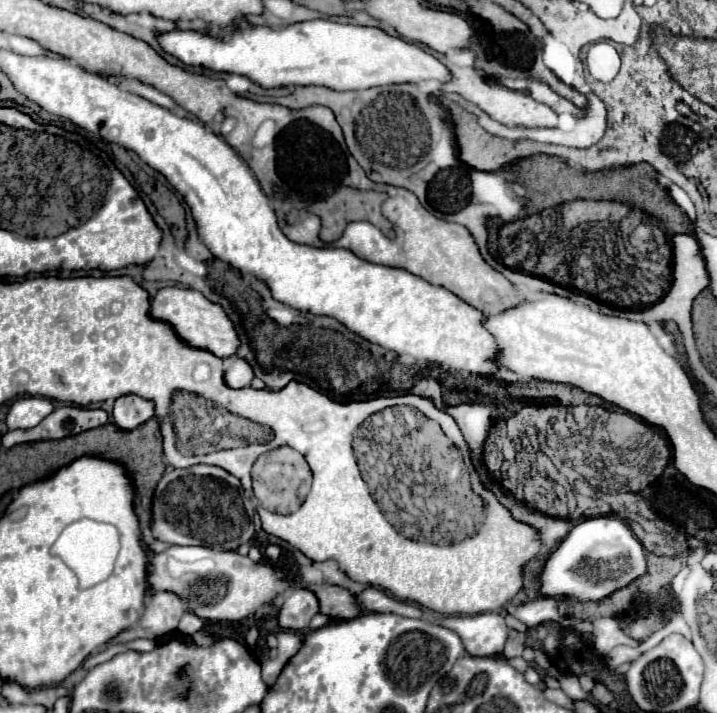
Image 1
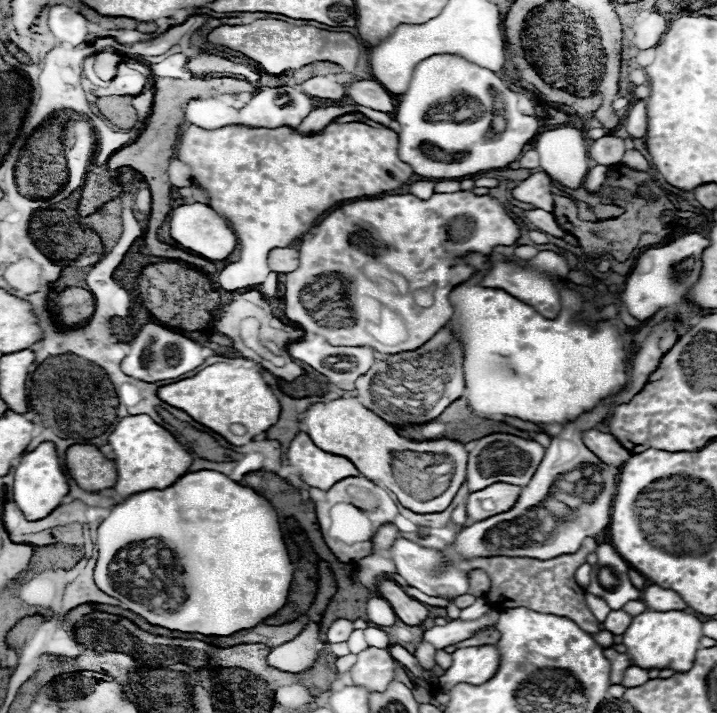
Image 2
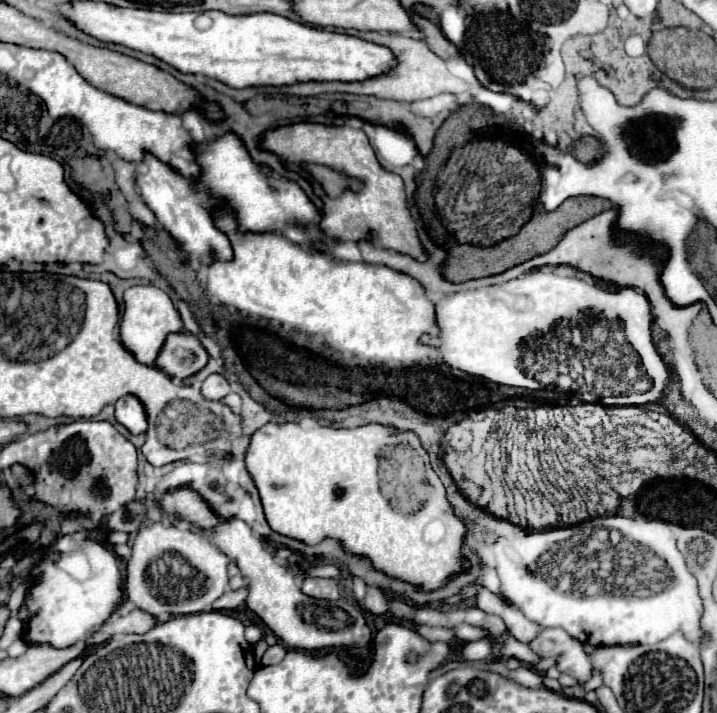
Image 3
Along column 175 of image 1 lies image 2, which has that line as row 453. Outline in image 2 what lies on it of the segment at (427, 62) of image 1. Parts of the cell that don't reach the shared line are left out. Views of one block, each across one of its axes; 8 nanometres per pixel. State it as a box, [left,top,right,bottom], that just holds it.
[14,442,68,520]

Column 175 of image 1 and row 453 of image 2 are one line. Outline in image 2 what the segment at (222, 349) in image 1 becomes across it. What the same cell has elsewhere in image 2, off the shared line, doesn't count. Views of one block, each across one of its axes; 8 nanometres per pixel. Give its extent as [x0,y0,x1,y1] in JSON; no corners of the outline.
[286,432,360,490]

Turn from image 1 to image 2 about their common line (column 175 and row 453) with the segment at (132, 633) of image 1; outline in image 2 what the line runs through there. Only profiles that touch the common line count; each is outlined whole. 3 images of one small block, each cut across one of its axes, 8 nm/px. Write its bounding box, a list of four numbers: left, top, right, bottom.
[582,430,632,470]

